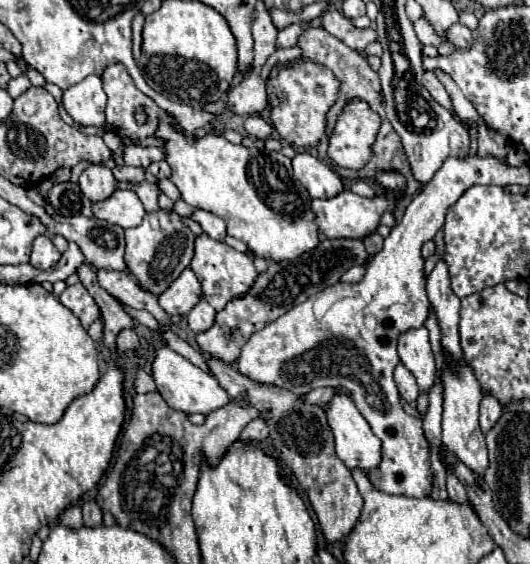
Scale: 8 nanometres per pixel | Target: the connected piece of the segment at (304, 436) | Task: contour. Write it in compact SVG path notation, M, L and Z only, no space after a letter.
M207 357L205 363L211 375L229 393L229 397L241 397L243 389L249 393L249 401L257 405L259 415L269 421L271 427L269 437L273 441L273 447L283 455L285 465L291 467L291 471L299 479L299 487L307 493L309 503L321 523L323 535L329 541L343 541L355 527L357 519L361 517L363 499L357 491L357 485L349 469L335 455L333 433L329 429L329 423L325 421L325 411L317 405L305 405L295 393L289 393L287 389L273 385L259 385L257 381L251 381L249 377L241 375L221 359Z

